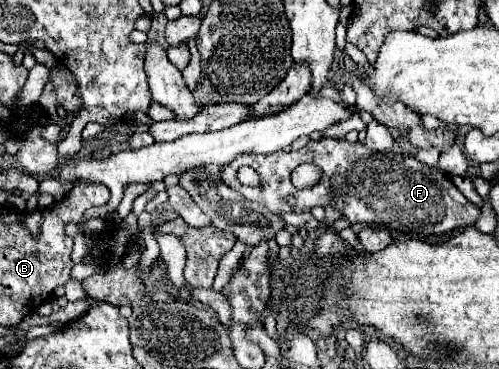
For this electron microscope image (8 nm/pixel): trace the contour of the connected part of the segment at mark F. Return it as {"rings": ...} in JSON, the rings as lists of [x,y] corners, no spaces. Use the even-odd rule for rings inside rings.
{"rings":[[[334,138],[310,142],[308,146],[296,152],[290,150],[274,154],[242,154],[222,170],[222,182],[238,190],[244,198],[262,204],[272,214],[286,214],[290,206],[286,208],[284,198],[292,194],[298,202],[298,208],[336,204],[350,224],[366,222],[380,228],[398,230],[402,234],[412,234],[418,238],[440,236],[464,226],[474,226],[480,218],[480,208],[470,204],[452,184],[452,180],[448,180],[438,170],[428,168],[420,160],[406,158],[396,152],[372,152],[366,150],[362,142],[348,144],[344,140]],[[302,162],[316,164],[322,170],[322,178],[312,188],[298,190],[294,188],[290,176],[294,168]],[[242,164],[252,166],[260,174],[260,188],[242,186],[238,182],[236,172]]]}

